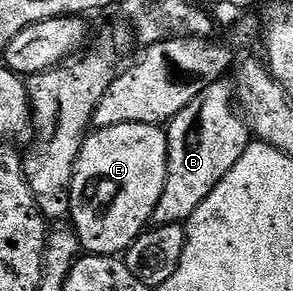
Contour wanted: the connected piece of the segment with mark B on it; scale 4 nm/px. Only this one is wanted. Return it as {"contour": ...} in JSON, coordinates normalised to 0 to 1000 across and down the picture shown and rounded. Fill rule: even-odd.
{"contour":[[[775,275],[679,313],[672,333],[567,423],[570,615],[515,763],[532,777],[635,770],[672,715],[823,550],[850,495],[850,433],[809,375],[809,323]]]}

